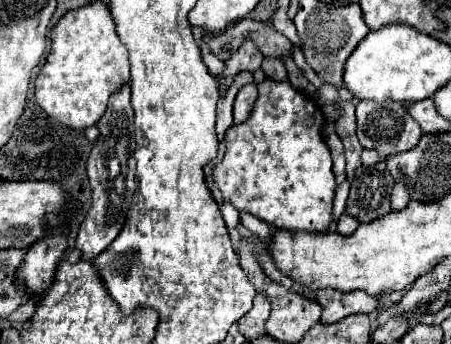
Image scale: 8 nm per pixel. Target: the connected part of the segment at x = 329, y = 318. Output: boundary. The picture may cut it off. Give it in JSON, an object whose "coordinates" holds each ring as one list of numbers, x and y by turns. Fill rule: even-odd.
{"coordinates":[[332,287,318,289,316,301,322,305,322,317,320,323,332,325,352,313,370,313,378,307,376,297,366,295,364,291,338,291]]}

